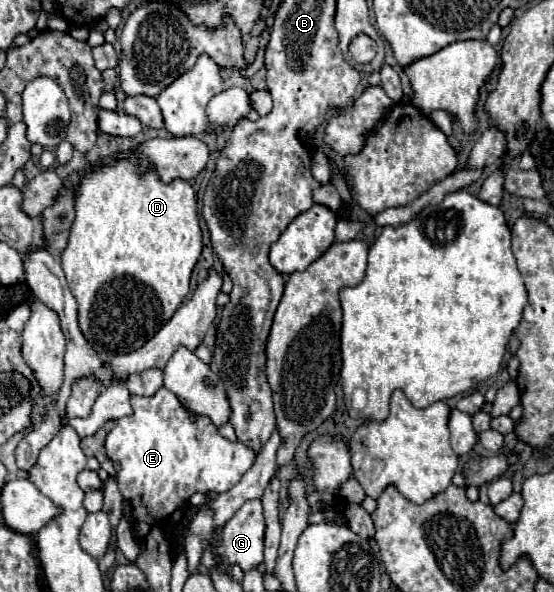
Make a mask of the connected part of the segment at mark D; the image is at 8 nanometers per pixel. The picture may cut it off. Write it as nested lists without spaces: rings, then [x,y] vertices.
[[[119,160],[119,162],[105,164],[97,172],[87,172],[87,176],[81,180],[81,184],[77,188],[75,210],[77,210],[77,216],[75,216],[75,222],[71,226],[69,244],[67,244],[65,252],[61,254],[61,266],[63,266],[65,278],[67,278],[69,290],[73,292],[73,296],[77,300],[79,328],[81,328],[83,336],[87,338],[87,342],[91,344],[91,348],[103,360],[107,360],[109,356],[115,356],[115,354],[133,352],[133,350],[141,348],[149,338],[153,338],[169,322],[169,316],[173,316],[173,312],[181,306],[183,298],[189,294],[189,278],[191,278],[191,272],[193,272],[193,268],[195,268],[195,264],[197,264],[197,260],[201,256],[201,228],[199,228],[195,192],[189,186],[189,182],[185,182],[185,180],[173,180],[171,184],[161,184],[161,180],[157,178],[155,172],[139,174],[135,170],[133,160]]]

